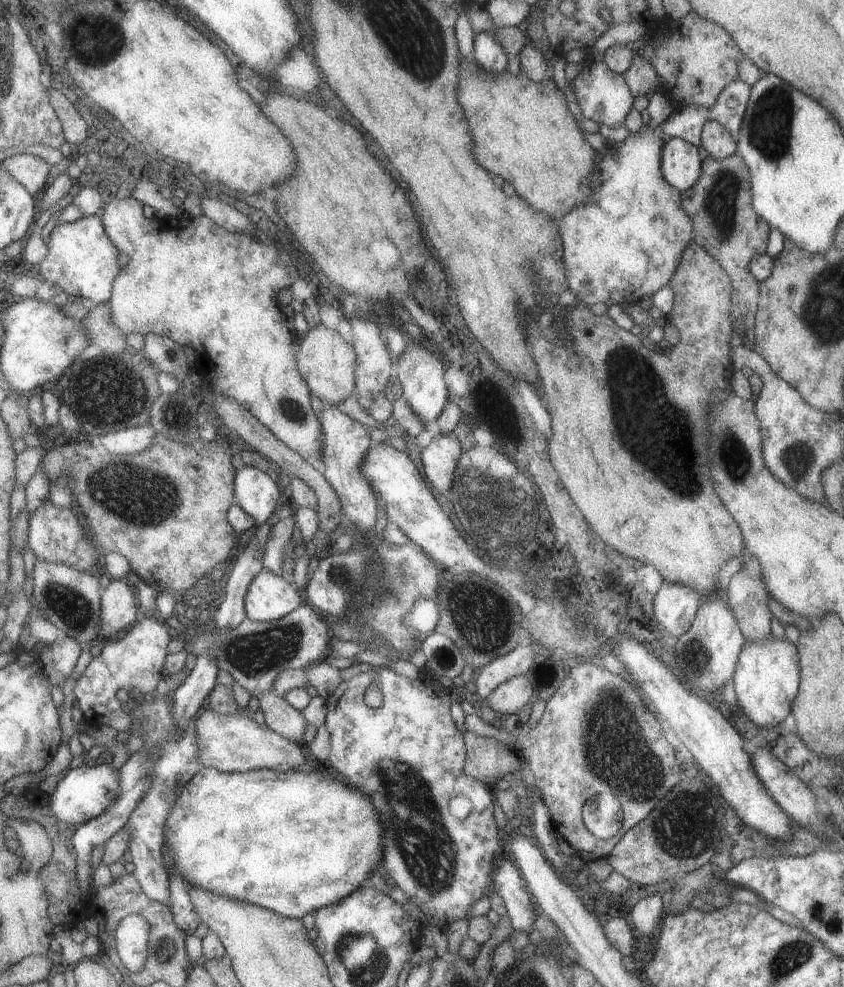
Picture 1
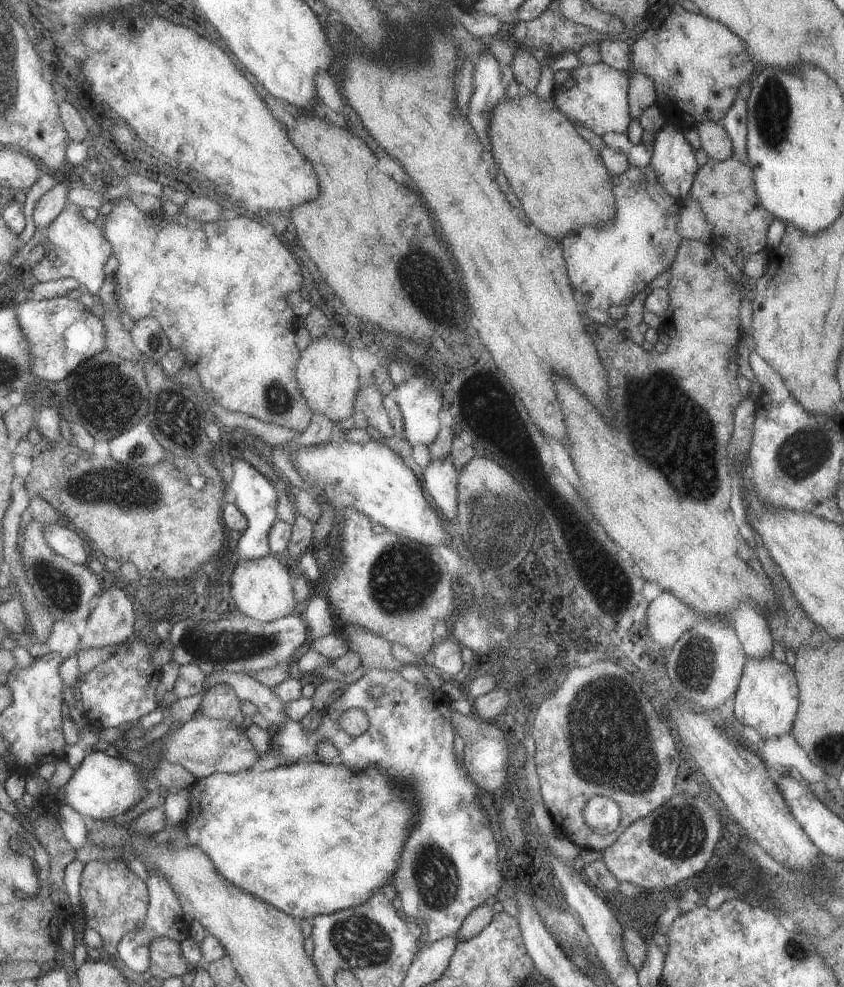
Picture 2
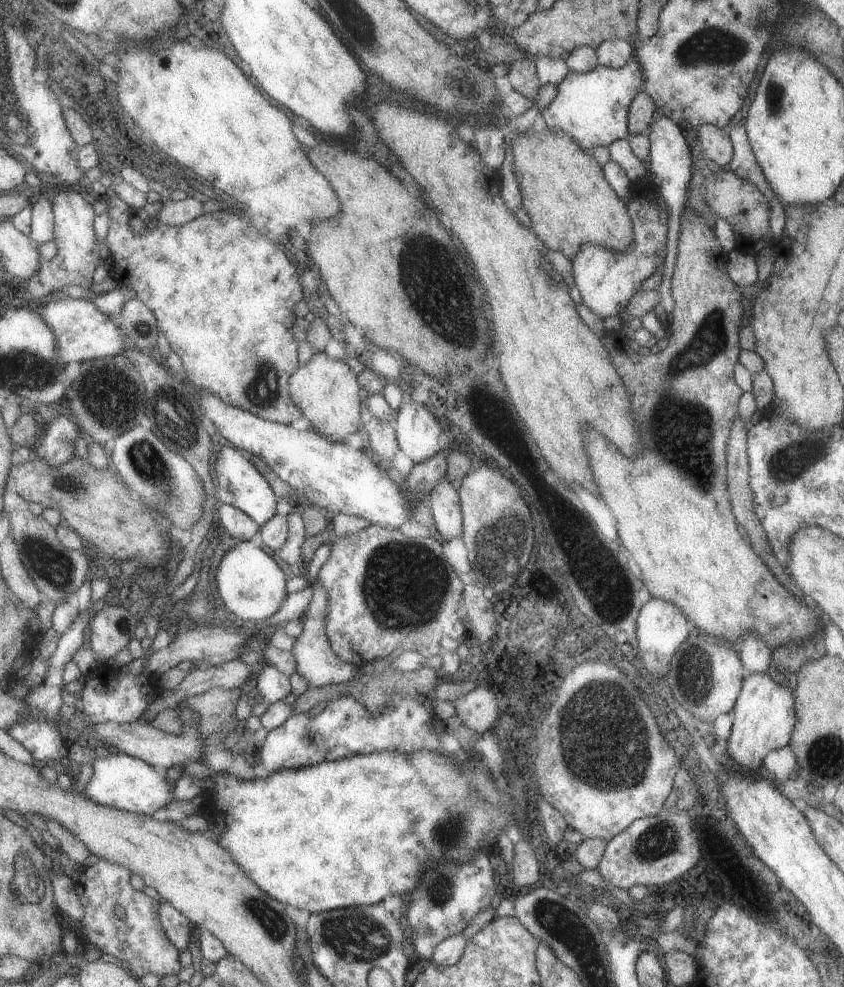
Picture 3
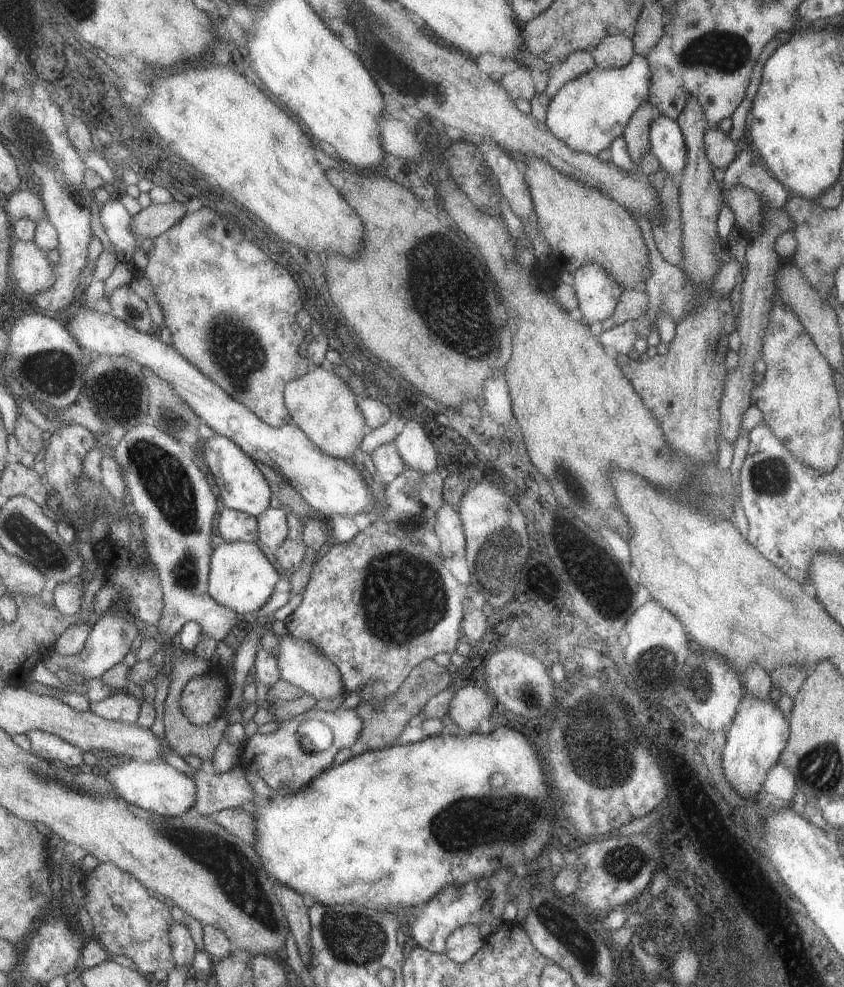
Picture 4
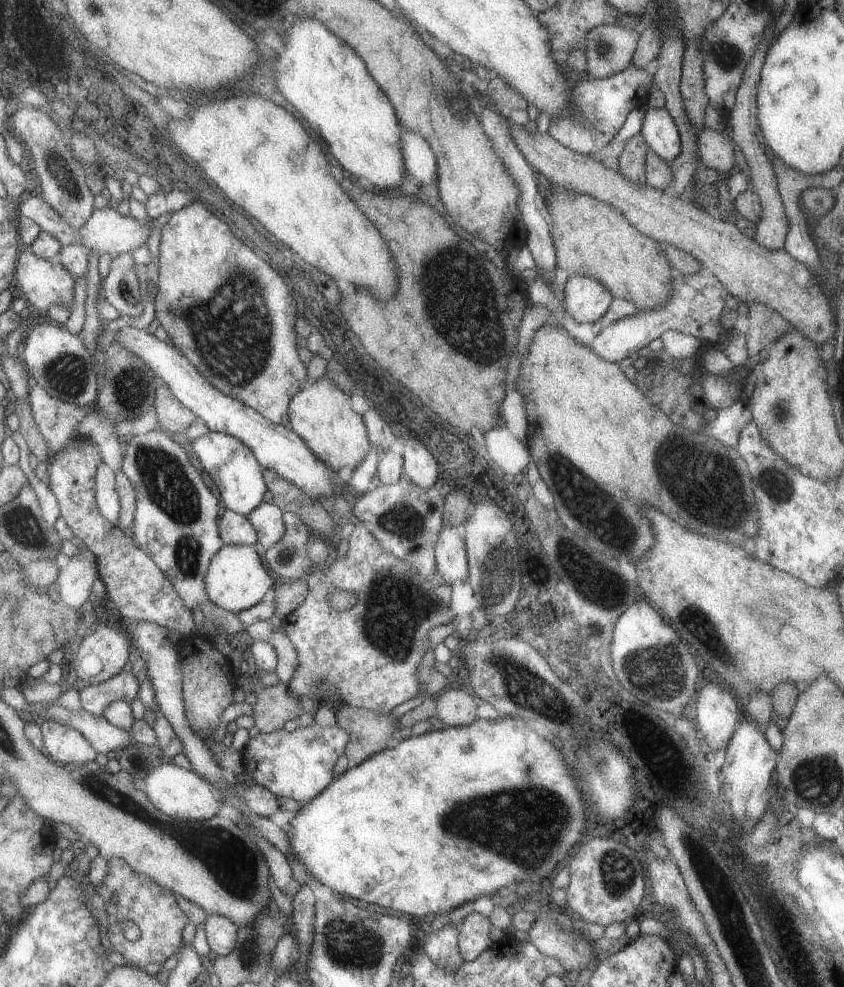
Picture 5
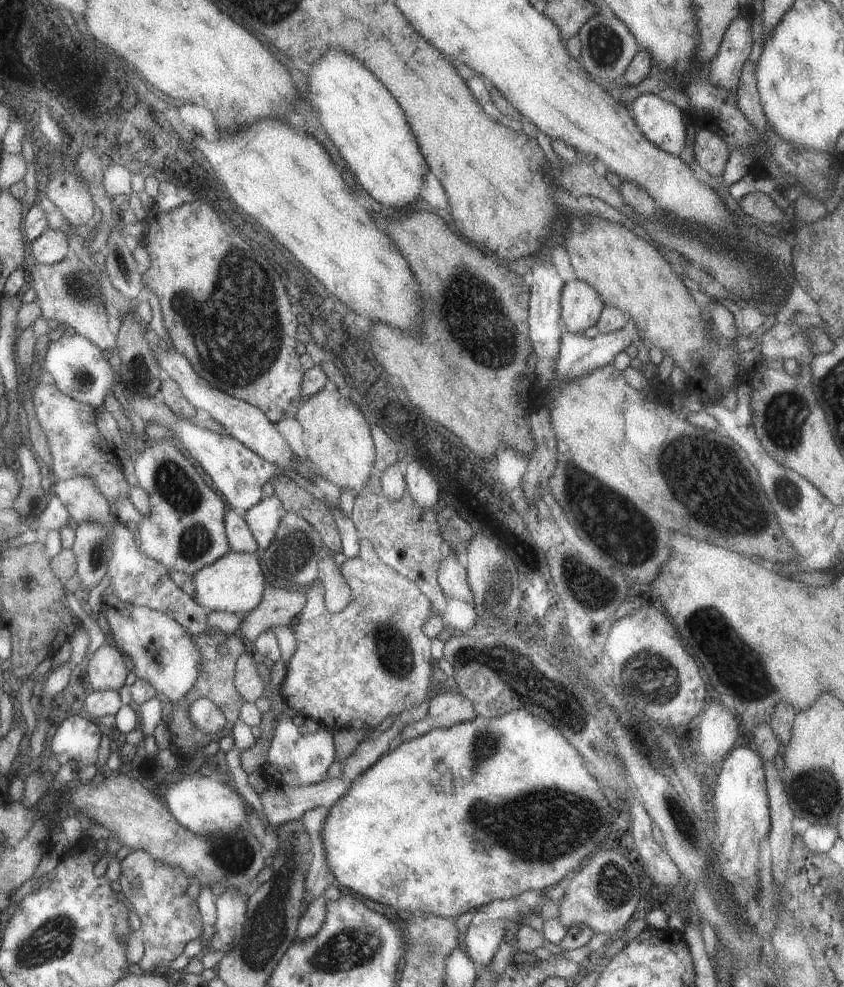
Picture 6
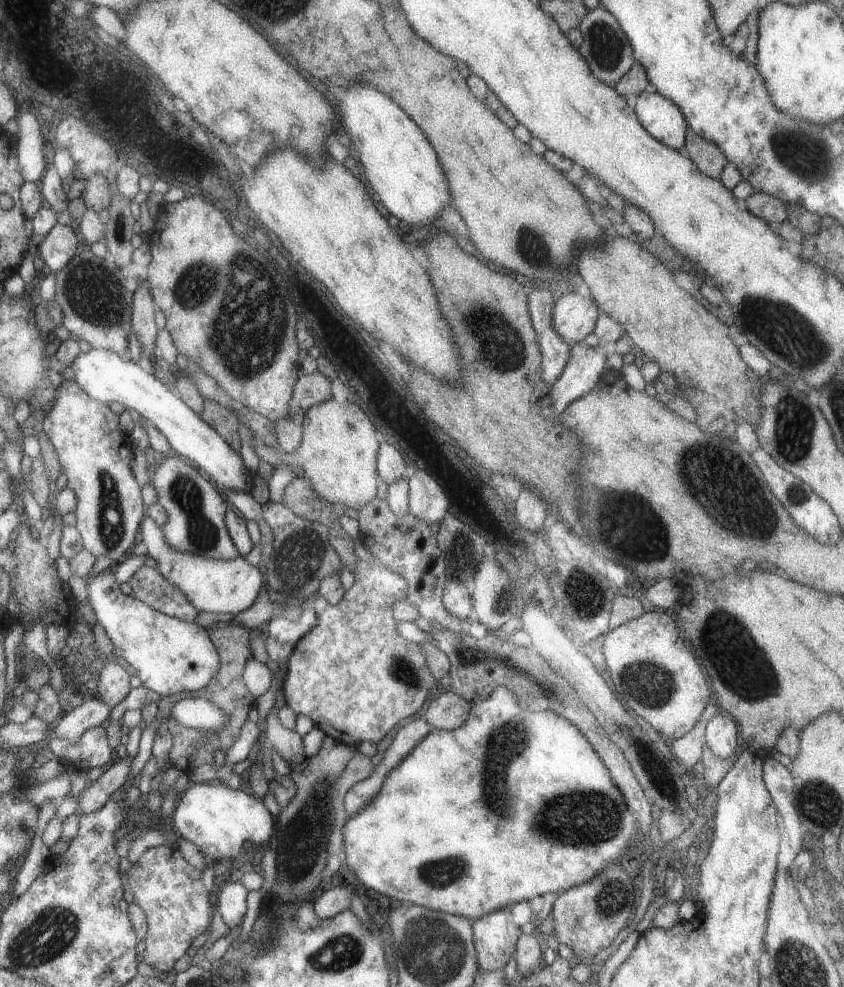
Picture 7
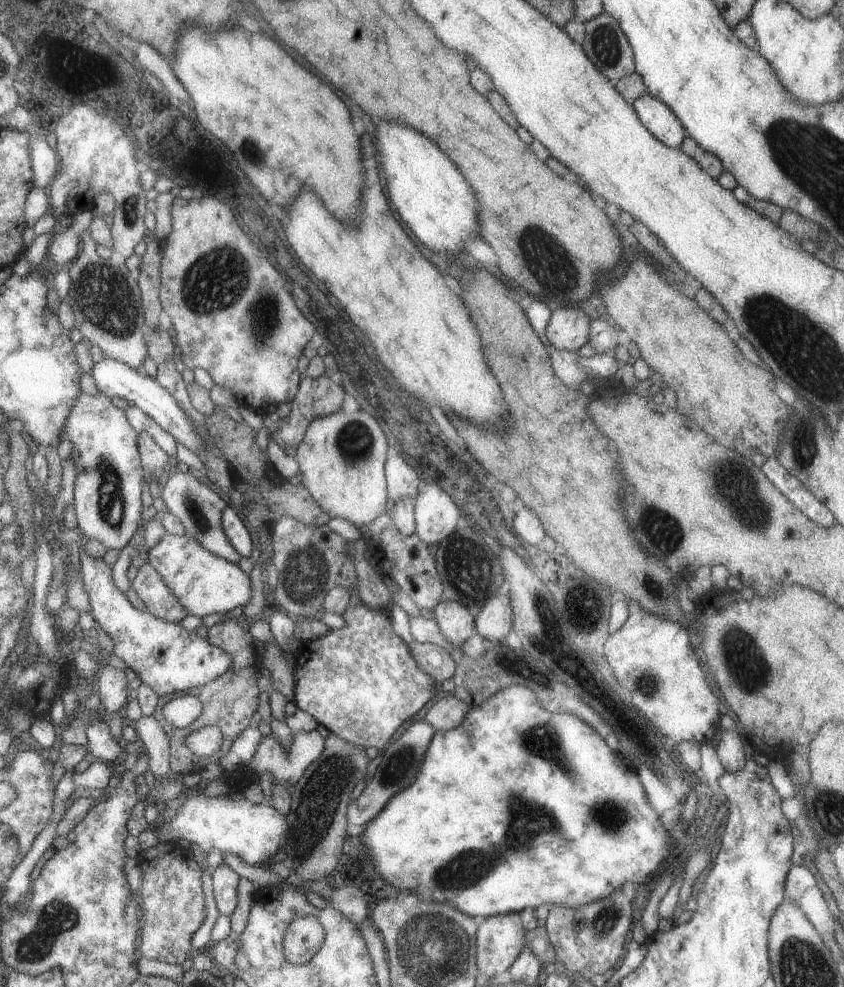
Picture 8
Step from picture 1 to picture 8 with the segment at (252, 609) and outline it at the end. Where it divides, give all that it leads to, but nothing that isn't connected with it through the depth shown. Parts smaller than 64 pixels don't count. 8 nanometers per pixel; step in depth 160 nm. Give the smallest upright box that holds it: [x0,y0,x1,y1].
[149,532,254,618]

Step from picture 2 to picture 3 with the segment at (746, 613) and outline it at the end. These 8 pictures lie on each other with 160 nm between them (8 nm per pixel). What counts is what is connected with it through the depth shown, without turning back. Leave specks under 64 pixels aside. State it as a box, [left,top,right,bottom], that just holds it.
[735,633,771,673]

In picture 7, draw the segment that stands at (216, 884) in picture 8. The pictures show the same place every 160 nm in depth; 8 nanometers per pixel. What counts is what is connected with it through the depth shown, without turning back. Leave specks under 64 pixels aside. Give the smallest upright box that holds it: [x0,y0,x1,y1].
[214,881,249,928]

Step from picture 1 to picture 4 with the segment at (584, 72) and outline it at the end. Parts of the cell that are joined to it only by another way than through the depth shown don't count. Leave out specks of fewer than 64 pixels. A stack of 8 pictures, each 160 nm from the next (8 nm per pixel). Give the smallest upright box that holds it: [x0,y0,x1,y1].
[545,54,650,155]

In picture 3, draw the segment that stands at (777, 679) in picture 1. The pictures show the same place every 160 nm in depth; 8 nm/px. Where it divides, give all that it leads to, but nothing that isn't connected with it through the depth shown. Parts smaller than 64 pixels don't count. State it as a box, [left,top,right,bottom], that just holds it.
[726,673,794,771]

